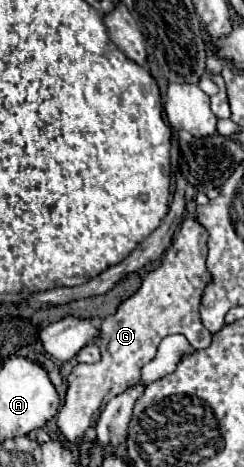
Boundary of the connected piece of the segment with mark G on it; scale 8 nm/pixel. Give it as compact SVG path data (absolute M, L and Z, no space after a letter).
M193 216L181 224L171 248L163 256L159 268L151 270L141 288L123 300L115 316L107 316L99 326L99 350L101 360L95 364L77 364L69 374L69 388L65 404L59 410L57 426L63 440L77 444L79 450L91 450L95 440L95 422L103 406L117 394L125 392L129 386L139 382L141 368L151 362L157 354L161 340L169 334L183 334L195 350L207 348L211 344L211 332L201 324L199 302L205 284L209 282L209 272L205 266L207 258L207 232L195 222Z

